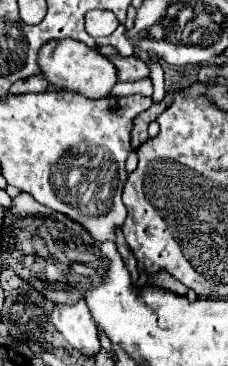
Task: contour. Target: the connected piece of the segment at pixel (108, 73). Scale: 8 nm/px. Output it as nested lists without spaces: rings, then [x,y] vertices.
[[[63,38],[63,40],[51,40],[47,44],[43,44],[43,48],[39,50],[39,68],[41,74],[45,76],[45,80],[61,90],[71,90],[71,92],[79,92],[87,98],[107,98],[113,84],[117,82],[117,72],[115,66],[109,64],[109,60],[105,56],[101,56],[97,50],[89,48],[87,44],[79,42],[79,40],[71,40],[71,38]]]

